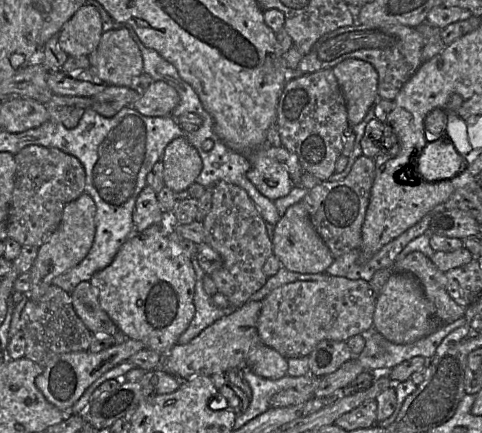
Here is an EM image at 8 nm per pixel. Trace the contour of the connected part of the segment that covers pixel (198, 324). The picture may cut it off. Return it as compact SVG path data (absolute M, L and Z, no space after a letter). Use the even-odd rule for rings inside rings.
M197 257L192 258L191 262L196 275L194 292L195 314L188 328L179 337L178 344L186 344L190 342L216 320L236 310L229 306L226 308L220 308L214 303L212 296L207 294L204 290L203 278L205 272L198 264Z

